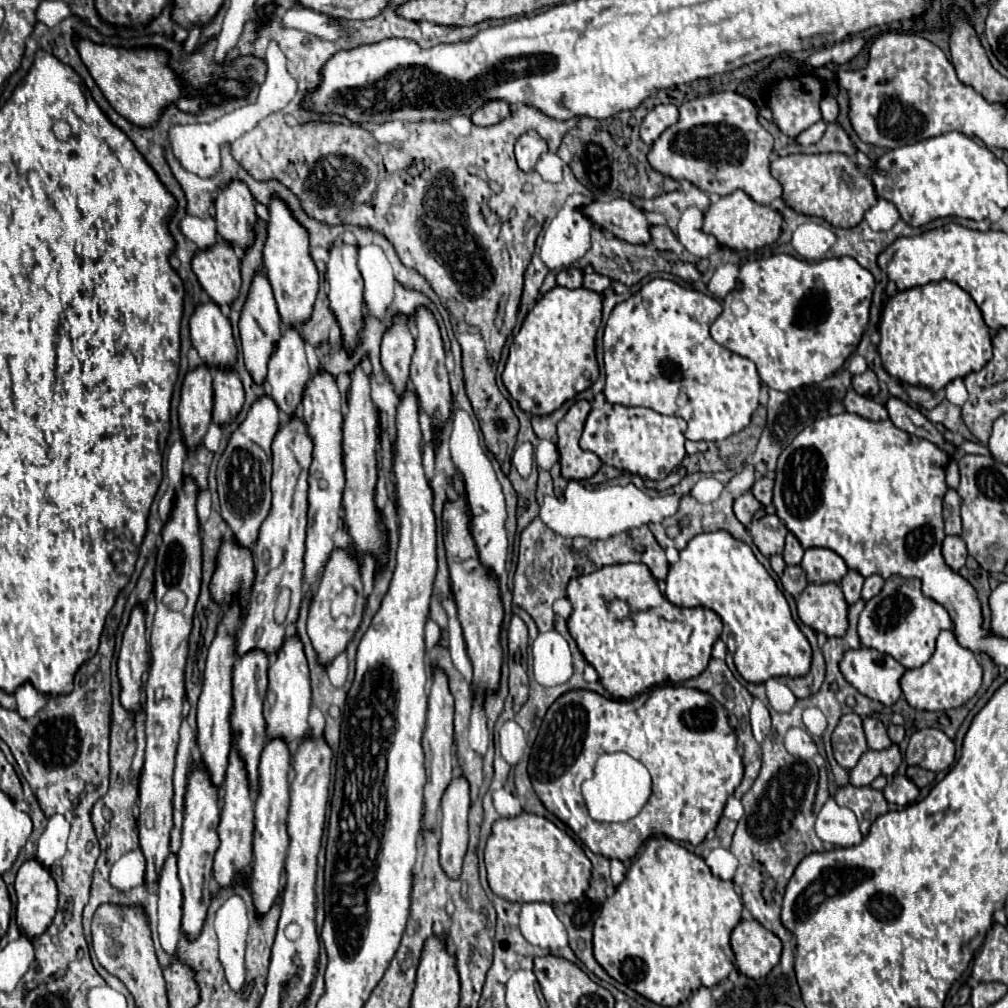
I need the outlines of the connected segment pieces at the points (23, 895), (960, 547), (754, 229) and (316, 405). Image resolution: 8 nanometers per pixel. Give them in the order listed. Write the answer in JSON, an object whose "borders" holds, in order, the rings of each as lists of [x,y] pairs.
{"borders":[[[[35,858],[25,860],[15,878],[15,892],[17,892],[17,924],[21,932],[27,934],[29,938],[43,934],[57,910],[57,886],[49,868]]],[[[945,536],[941,552],[943,552],[943,558],[945,558],[945,562],[951,570],[959,572],[959,568],[965,566],[967,548],[965,548],[965,542],[959,536]]],[[[737,190],[729,196],[719,198],[719,202],[709,206],[709,210],[705,212],[703,232],[715,236],[721,246],[741,252],[741,250],[757,250],[767,244],[773,244],[781,234],[781,224],[783,224],[783,218],[777,210],[757,204],[745,192]]],[[[315,374],[305,388],[301,402],[301,418],[307,426],[307,434],[313,440],[313,462],[309,468],[309,508],[307,508],[307,542],[305,542],[305,582],[313,586],[319,578],[319,570],[325,566],[333,552],[333,534],[341,526],[341,494],[345,488],[343,474],[343,404],[337,382],[329,374]]]]}

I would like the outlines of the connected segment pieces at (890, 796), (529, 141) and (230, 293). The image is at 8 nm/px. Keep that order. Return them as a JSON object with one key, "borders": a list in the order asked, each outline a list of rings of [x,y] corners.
{"borders":[[[[895,776],[893,782],[889,782],[883,788],[883,794],[885,794],[887,802],[897,804],[897,806],[907,806],[907,804],[913,804],[917,800],[919,790],[907,776]]],[[[525,132],[515,144],[517,166],[523,172],[531,172],[543,152],[547,152],[547,144],[535,132]]],[[[217,240],[213,248],[197,252],[193,258],[193,272],[201,288],[217,306],[231,306],[239,296],[239,260],[225,240]]]]}

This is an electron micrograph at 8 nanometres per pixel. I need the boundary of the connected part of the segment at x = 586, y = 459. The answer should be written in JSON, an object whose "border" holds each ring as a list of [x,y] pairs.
{"border":[[[579,400],[569,408],[569,412],[557,424],[559,464],[561,464],[561,474],[567,480],[591,478],[601,466],[601,460],[597,454],[585,452],[579,448],[579,438],[589,410],[591,410],[591,404],[587,400]]]}

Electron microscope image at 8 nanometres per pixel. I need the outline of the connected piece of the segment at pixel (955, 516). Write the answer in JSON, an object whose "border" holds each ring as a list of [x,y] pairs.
{"border":[[[949,490],[943,500],[943,520],[945,520],[945,534],[961,534],[961,498],[955,490]]]}

